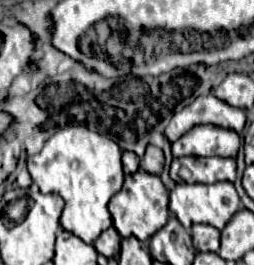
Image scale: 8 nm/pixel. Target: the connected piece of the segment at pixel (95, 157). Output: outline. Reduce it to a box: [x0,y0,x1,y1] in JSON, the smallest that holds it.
[27,125,123,243]

